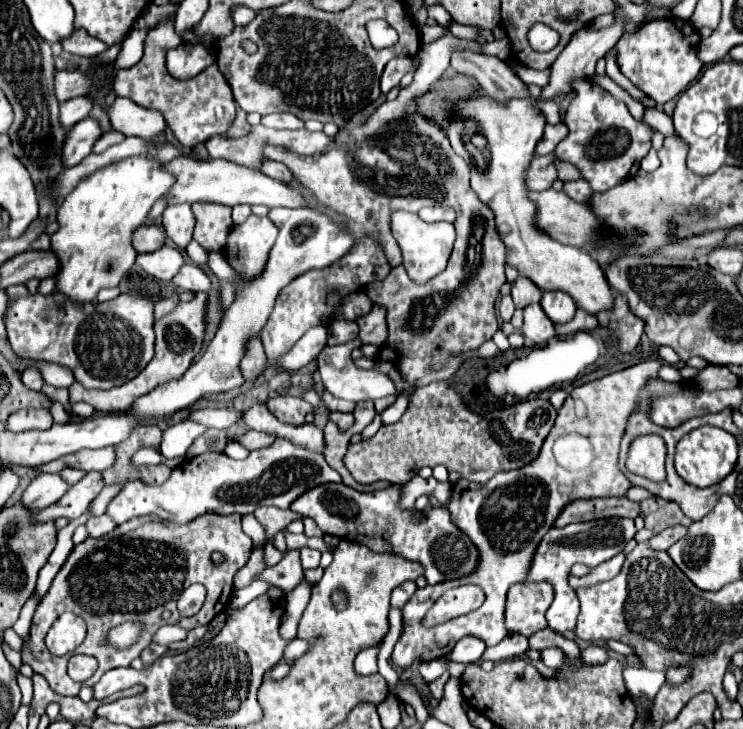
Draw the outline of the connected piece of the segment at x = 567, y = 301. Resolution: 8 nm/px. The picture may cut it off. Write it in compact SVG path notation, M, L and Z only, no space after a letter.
M544 292L540 306L554 324L564 324L572 320L576 312L576 304L566 292Z

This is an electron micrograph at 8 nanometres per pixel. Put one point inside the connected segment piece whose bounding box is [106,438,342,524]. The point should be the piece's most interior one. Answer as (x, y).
(275, 476)

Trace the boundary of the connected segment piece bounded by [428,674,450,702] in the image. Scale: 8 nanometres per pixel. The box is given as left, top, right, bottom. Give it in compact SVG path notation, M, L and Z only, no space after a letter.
M444 674L444 676L440 676L436 682L432 682L432 684L428 684L428 688L430 688L430 696L432 698L436 698L438 702L442 700L442 696L444 696L444 686L446 686L446 682L450 680L450 674Z

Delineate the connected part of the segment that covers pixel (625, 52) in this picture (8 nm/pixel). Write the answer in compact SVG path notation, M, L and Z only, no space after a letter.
M668 18L644 24L634 34L620 36L616 44L616 62L620 72L642 92L646 92L656 104L674 100L690 82L694 82L702 70L702 62L696 56L700 36L690 22Z

